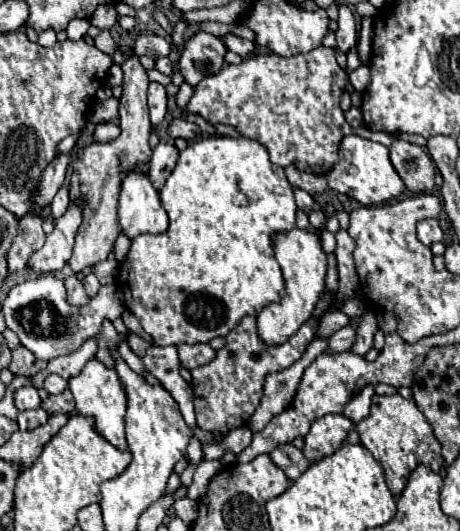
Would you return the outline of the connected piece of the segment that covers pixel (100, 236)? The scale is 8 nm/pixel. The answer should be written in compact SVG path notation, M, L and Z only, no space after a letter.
M133 54L123 62L123 96L119 98L119 116L121 116L121 136L107 144L91 144L83 150L81 158L77 158L71 164L71 200L75 200L79 194L87 196L87 206L83 212L83 224L75 236L73 256L67 262L69 268L79 274L83 268L93 266L107 258L107 254L113 250L113 244L119 236L119 222L117 222L117 198L119 198L119 182L123 178L125 170L131 170L135 164L149 160L151 148L149 148L149 134L151 134L151 122L149 122L149 110L147 110L147 72L141 66L139 58Z

